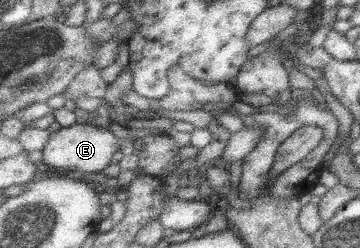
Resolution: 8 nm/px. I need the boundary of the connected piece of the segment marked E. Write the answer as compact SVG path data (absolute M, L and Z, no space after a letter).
M75 123L69 127L62 127L50 135L50 140L43 149L42 162L64 174L67 171L101 172L111 163L111 155L118 151L121 146L121 142L117 137L106 128Z

